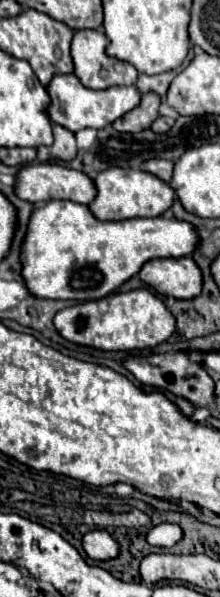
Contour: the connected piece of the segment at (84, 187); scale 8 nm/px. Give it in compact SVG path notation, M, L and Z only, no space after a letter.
M30 164L20 168L16 178L16 196L32 204L48 200L90 204L96 196L94 182L84 172L70 170L60 164Z

